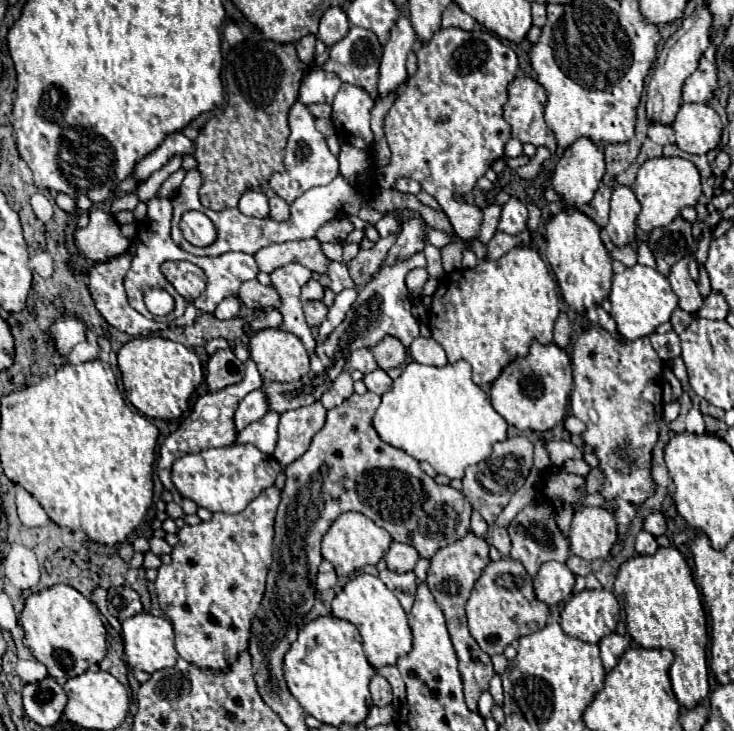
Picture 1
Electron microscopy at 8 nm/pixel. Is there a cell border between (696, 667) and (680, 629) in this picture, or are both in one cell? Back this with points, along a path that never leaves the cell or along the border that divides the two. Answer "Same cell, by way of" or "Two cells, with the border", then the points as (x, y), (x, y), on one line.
Same cell, by way of (683, 646), (671, 633)

